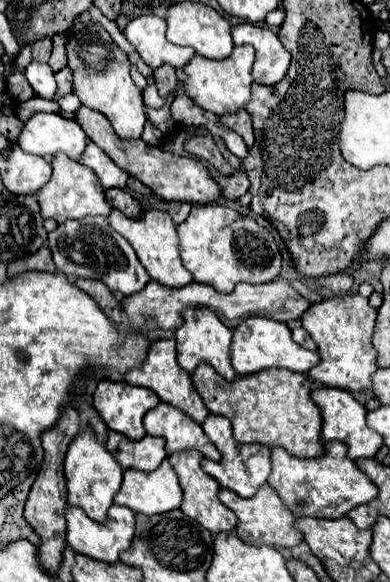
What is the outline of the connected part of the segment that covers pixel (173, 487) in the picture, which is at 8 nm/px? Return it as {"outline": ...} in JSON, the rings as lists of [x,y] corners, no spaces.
{"outline":[[[168,459],[158,469],[146,473],[126,469],[120,491],[114,495],[116,505],[124,505],[134,513],[156,515],[180,507],[182,489]]]}

